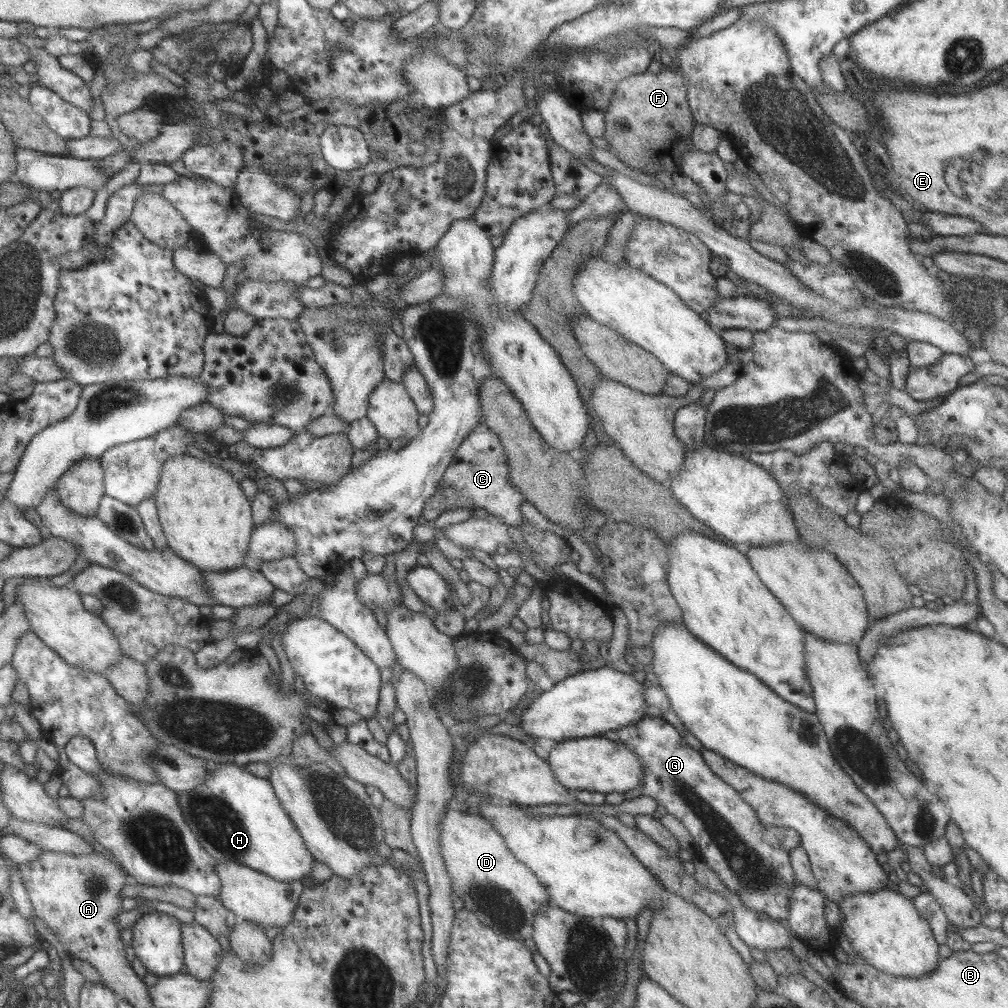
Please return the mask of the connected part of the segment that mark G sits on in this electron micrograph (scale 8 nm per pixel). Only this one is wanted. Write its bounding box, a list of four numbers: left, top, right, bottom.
[611,718,800,923]

